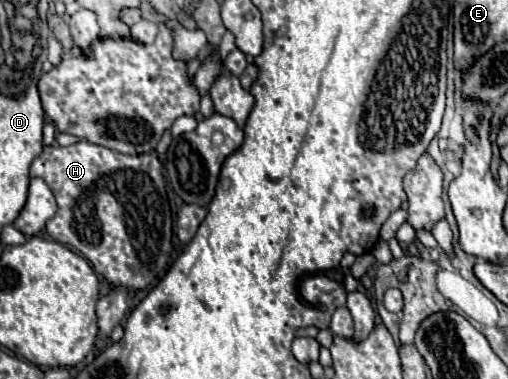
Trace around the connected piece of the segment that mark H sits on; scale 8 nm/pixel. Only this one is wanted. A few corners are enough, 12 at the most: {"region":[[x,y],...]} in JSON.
{"region":[[77,142],[29,172],[47,234],[113,288],[159,282],[173,218],[155,152]]}

